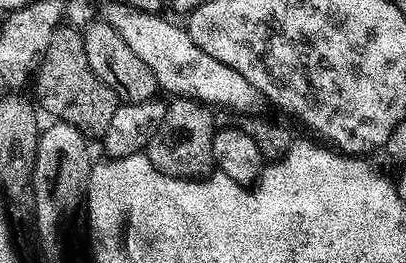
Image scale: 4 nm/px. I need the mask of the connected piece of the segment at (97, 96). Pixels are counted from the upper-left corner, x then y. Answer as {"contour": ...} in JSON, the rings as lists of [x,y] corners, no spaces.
{"contour":[[[61,27],[56,30],[34,74],[35,85],[39,108],[44,108],[49,118],[73,125],[85,139],[102,139],[106,135],[106,127],[110,127],[114,111],[122,104],[114,91],[110,91],[110,87],[106,87],[106,83],[99,81],[90,71],[79,28]]]}

